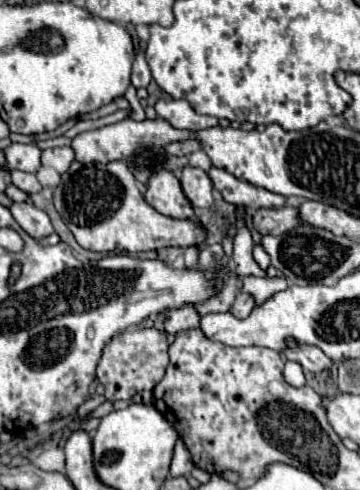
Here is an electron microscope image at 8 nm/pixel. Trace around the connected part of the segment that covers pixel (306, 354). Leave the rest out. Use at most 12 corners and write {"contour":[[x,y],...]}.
{"contour":[[286,338],[286,360],[304,370],[322,372],[332,360],[310,344]]}

